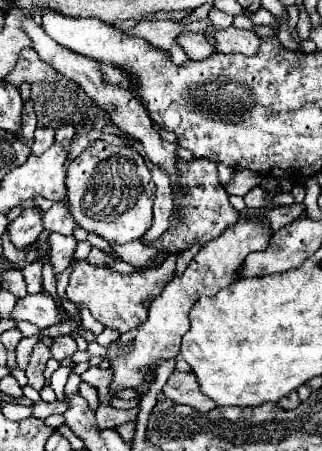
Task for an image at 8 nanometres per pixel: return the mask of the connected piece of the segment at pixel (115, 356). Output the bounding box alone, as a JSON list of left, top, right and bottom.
[107,221,271,393]

